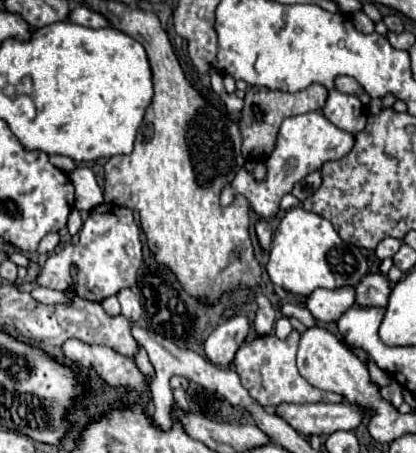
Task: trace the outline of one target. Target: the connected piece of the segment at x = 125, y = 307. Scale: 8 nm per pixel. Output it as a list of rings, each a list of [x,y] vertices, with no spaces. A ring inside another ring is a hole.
[[[125,288],[117,294],[119,304],[121,304],[121,314],[129,320],[129,322],[137,322],[141,318],[141,296],[130,288]]]

